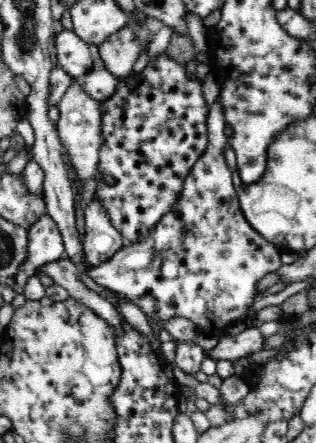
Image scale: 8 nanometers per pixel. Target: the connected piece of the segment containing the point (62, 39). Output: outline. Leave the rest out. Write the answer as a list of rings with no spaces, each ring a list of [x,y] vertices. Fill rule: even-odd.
[[[63,30],[55,37],[57,63],[73,78],[84,76],[93,68],[89,45],[73,30]]]

